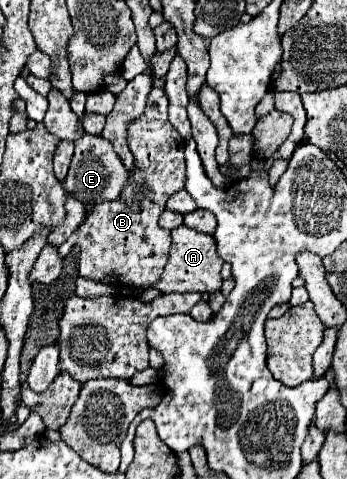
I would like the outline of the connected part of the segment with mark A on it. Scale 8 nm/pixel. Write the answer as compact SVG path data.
M178 226L171 231L170 256L166 262L166 268L160 276L160 280L154 284L156 290L162 294L166 292L200 292L200 294L210 294L214 290L220 290L222 286L222 258L216 254L216 242L208 234L200 234L188 226Z

